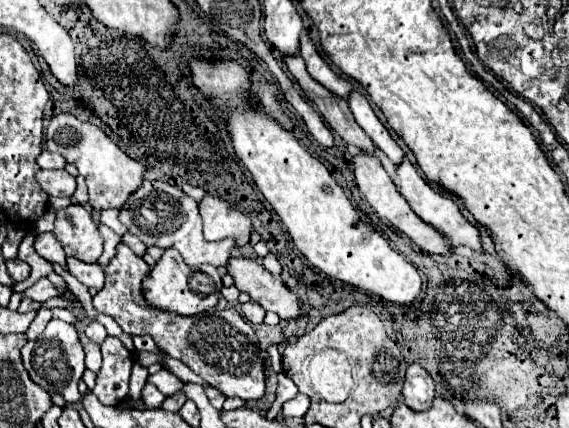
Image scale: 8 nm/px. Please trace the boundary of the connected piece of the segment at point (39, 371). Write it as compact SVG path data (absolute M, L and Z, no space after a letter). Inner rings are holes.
M53 318L37 340L27 342L21 348L21 356L23 356L23 364L31 380L35 380L43 390L61 394L67 404L75 404L81 398L77 386L85 370L85 354L83 354L83 348L81 348L81 342L79 342L79 336L73 324Z

